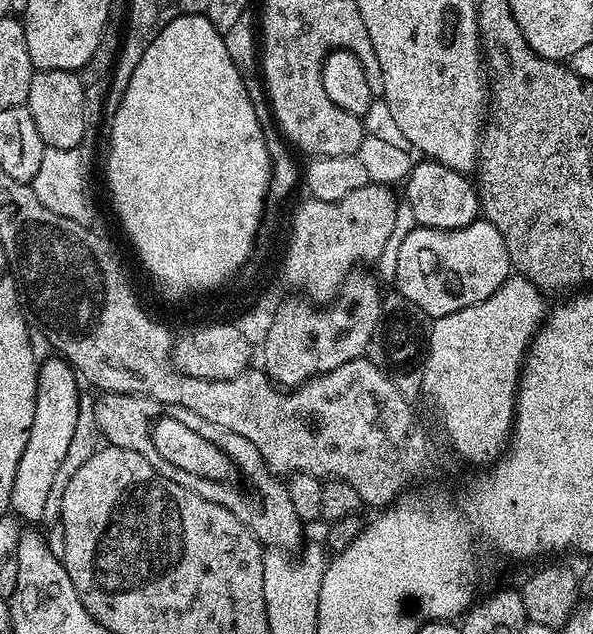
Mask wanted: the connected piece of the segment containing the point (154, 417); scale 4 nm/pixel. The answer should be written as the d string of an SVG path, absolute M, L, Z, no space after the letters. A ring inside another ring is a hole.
M105 393L98 397L101 398L93 409L93 417L108 444L143 455L143 459L147 459L147 463L151 463L151 467L155 467L155 471L159 471L167 479L195 491L211 503L219 503L227 511L231 511L235 519L244 523L257 536L262 546L280 547L289 551L292 550L292 545L302 544L302 519L295 513L286 486L265 466L263 455L259 455L255 443L215 423L207 423L207 419L195 415L195 411L159 403L150 397L140 397L138 393Z

